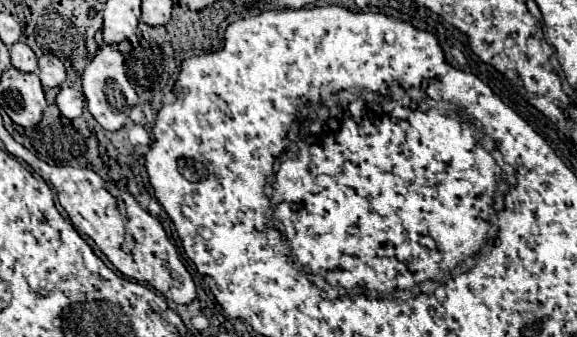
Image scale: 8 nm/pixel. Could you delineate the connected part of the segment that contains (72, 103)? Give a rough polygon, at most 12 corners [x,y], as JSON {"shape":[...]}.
{"shape":[[62,86],[56,98],[62,116],[78,118],[84,94]]}

